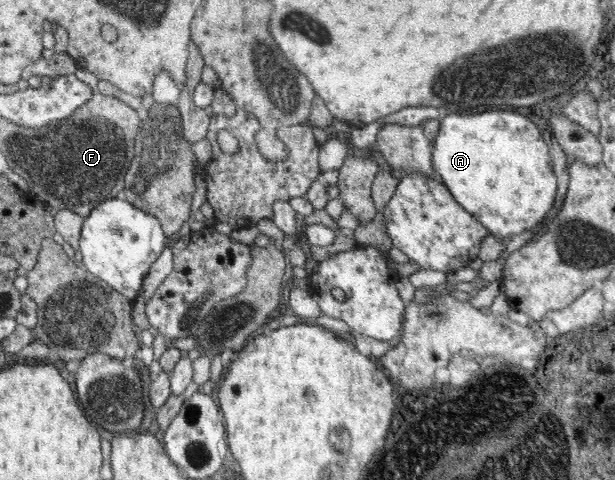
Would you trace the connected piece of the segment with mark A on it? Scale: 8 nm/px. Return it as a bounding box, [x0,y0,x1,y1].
[432,107,557,242]

